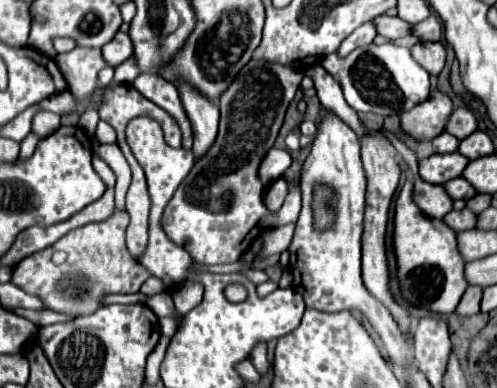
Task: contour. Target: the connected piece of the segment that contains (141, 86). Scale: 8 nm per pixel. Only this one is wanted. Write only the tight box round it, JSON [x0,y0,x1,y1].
[132,74,192,148]

